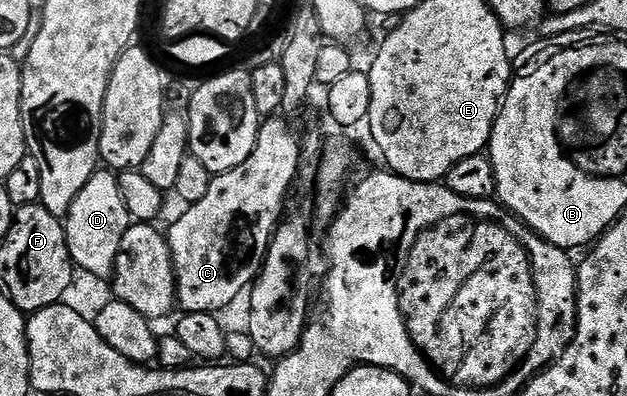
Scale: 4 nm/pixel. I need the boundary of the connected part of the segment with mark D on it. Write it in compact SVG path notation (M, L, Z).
M105 167L98 168L91 179L87 179L87 187L75 195L75 203L71 203L69 215L64 218L63 224L69 258L74 266L102 279L112 278L119 243L123 243L123 235L127 235L131 224L127 203L123 203L123 191L119 191L117 173Z

